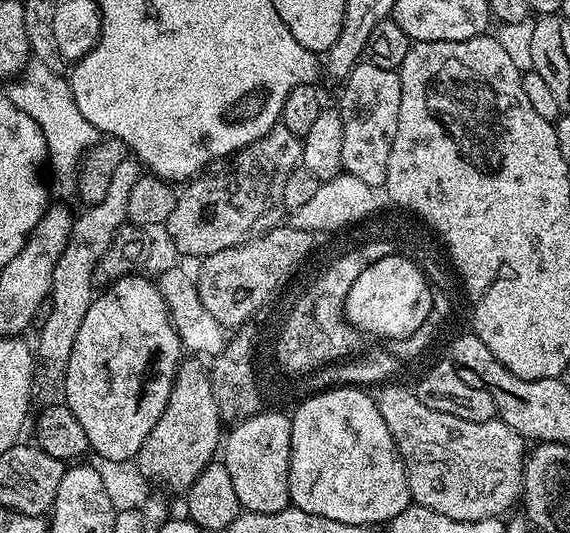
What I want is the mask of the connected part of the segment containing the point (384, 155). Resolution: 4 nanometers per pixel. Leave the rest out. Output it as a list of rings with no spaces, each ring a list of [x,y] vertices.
[[[361,62],[343,81],[344,93],[340,96],[338,111],[342,118],[342,166],[344,172],[357,176],[363,182],[373,186],[384,183],[384,175],[388,173],[388,159],[394,142],[394,134],[398,130],[398,110],[402,106],[402,82],[399,71],[382,70],[382,66],[374,66]]]

